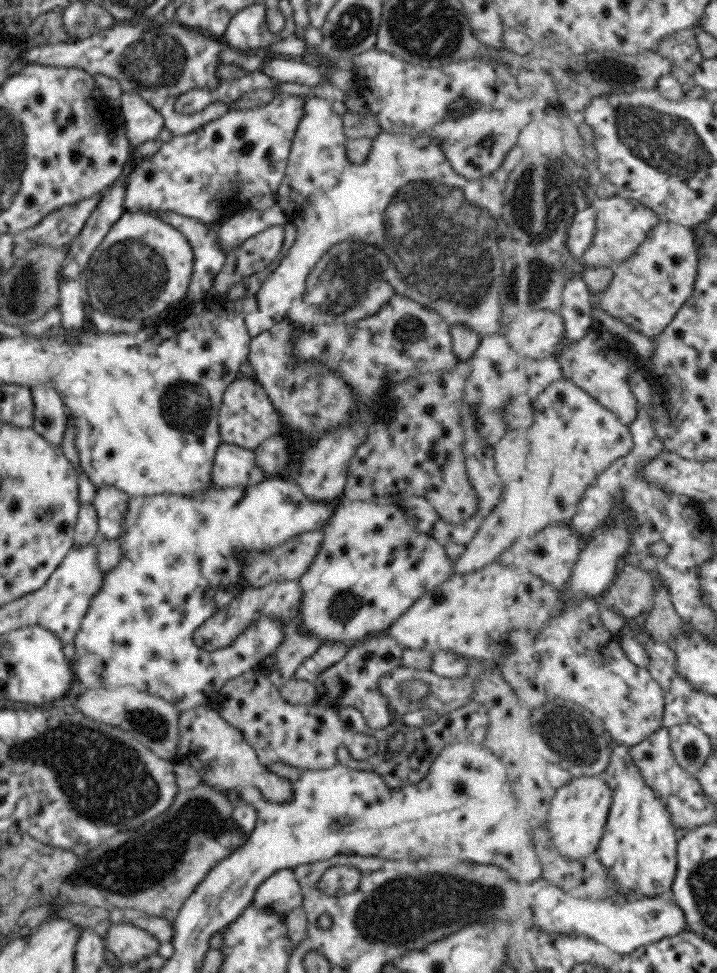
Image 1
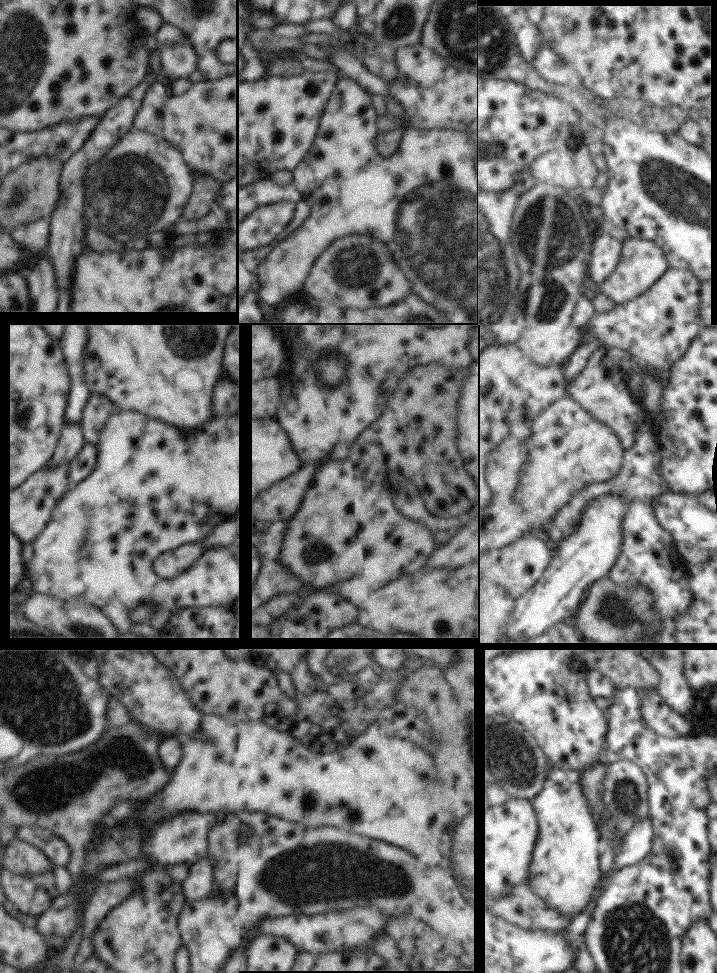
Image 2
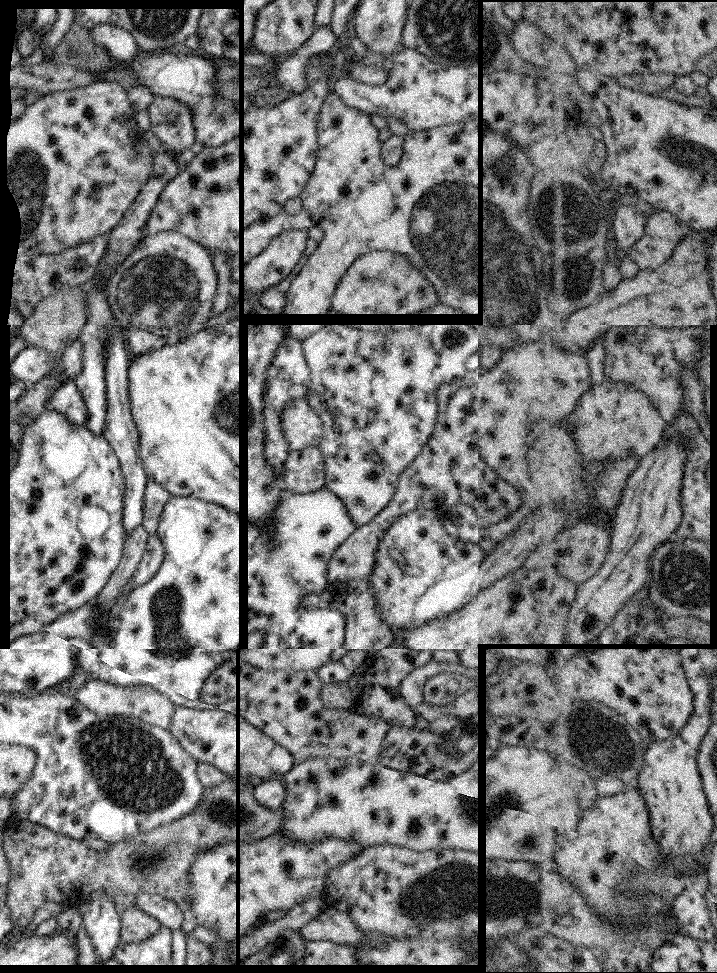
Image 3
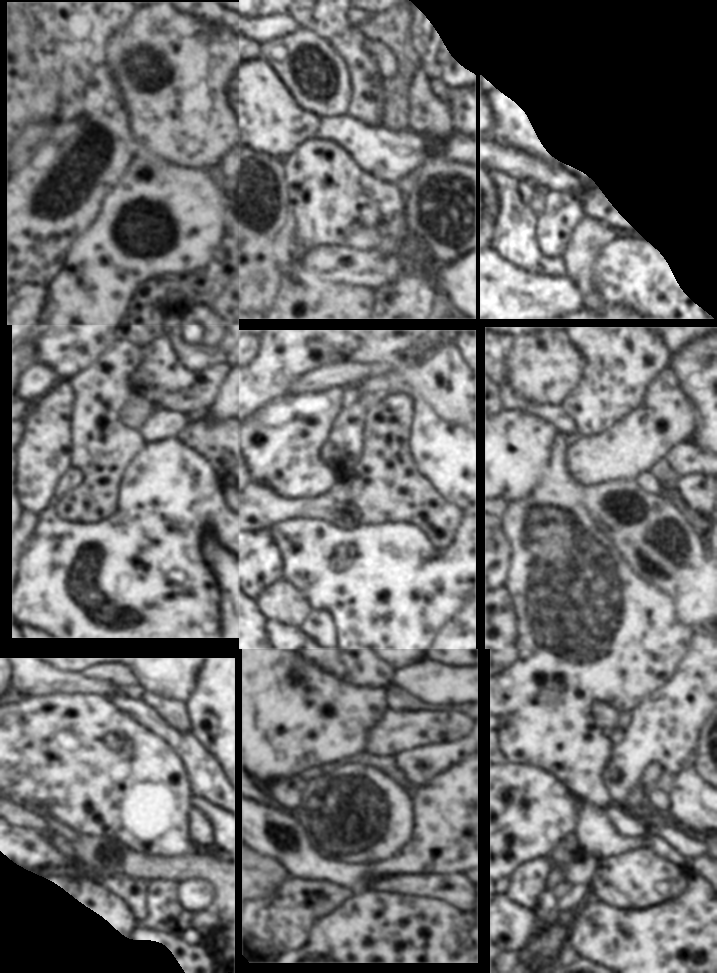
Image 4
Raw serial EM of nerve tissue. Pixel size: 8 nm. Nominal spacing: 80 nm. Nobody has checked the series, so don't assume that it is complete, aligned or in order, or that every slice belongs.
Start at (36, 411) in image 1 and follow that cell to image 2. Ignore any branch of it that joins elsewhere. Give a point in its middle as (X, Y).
(39, 277)

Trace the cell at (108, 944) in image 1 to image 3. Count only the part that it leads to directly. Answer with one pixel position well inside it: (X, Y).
(134, 925)

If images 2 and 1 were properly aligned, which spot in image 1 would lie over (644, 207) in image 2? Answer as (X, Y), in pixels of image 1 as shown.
(632, 162)

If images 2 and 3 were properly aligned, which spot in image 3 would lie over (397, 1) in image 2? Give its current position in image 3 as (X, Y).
(369, 10)

